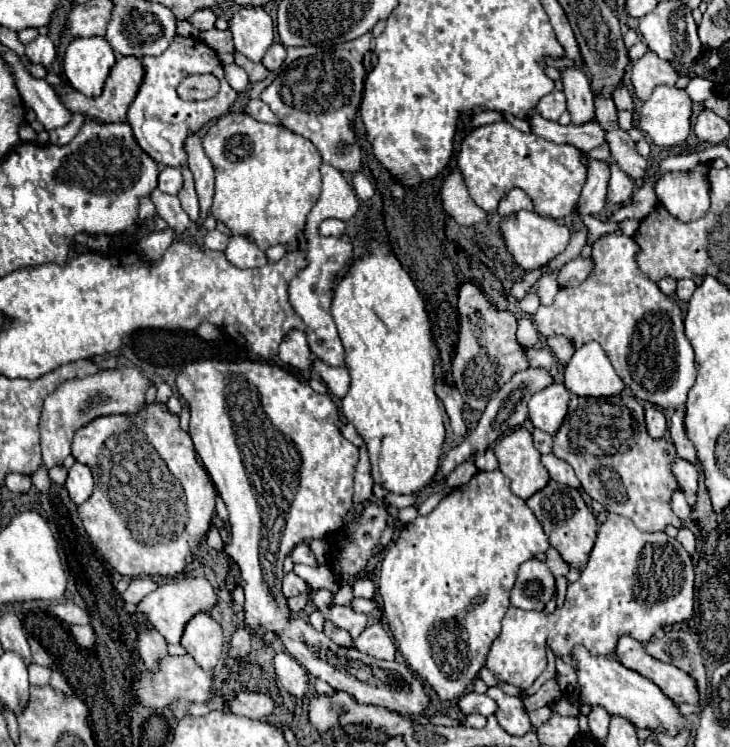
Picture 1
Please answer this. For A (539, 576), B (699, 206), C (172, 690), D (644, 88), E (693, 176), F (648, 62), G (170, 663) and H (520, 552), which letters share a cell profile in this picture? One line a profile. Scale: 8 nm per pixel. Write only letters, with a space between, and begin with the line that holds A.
A
B E
C G
D F
H

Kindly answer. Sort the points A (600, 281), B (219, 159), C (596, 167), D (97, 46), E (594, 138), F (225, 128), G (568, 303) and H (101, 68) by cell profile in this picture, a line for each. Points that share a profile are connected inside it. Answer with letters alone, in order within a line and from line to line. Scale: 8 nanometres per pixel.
A G
B F
C
D H
E

